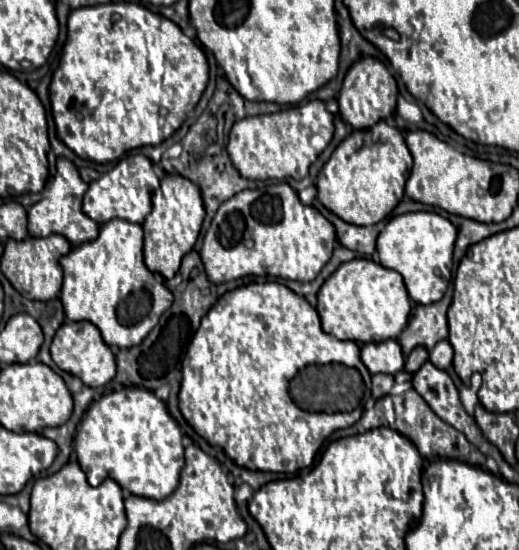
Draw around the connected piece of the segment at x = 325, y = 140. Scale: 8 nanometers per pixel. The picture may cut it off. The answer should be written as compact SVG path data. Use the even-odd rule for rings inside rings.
M313 100L313 102L285 107L283 112L246 117L235 122L229 134L227 152L237 172L247 180L285 180L285 178L301 180L309 174L311 162L317 160L317 156L327 148L331 138L333 138L333 116L325 110L323 102Z

